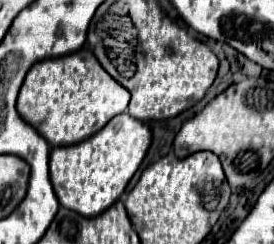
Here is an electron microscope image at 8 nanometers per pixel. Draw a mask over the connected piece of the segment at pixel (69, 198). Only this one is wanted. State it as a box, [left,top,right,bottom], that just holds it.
[49,113,151,217]

